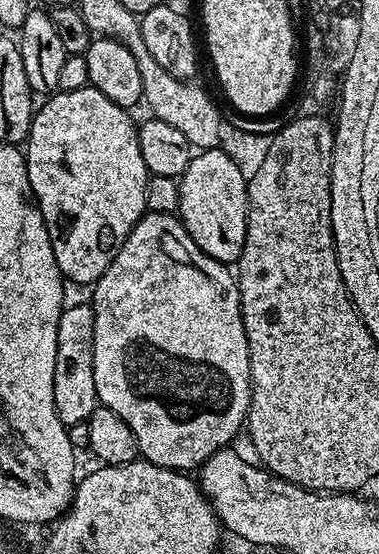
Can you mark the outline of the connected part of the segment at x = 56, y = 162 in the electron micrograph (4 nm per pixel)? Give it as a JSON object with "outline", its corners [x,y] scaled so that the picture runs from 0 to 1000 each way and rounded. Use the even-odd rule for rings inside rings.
{"outline":[[[235,152],[214,155],[208,162],[169,162],[145,166],[119,179],[121,184],[98,193],[90,200],[90,215],[79,218],[79,242],[63,258],[63,276],[69,280],[69,309],[79,327],[79,348],[87,363],[111,384],[116,404],[127,412],[127,426],[137,440],[137,455],[148,462],[148,477],[158,484],[166,504],[177,511],[208,509],[211,514],[235,518],[256,509],[259,502],[280,489],[285,477],[296,477],[301,458],[317,455],[338,419],[348,419],[354,406],[375,395],[375,388],[388,384],[385,377],[385,325],[391,309],[380,296],[380,282],[369,282],[369,253],[364,251],[364,227],[343,215],[346,200],[327,193],[309,191],[285,181],[274,168]]]}

